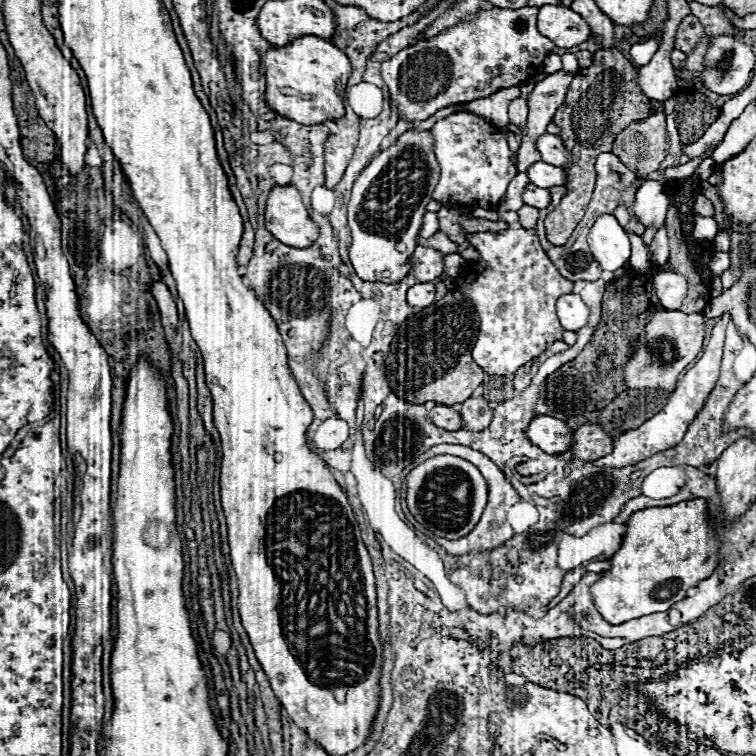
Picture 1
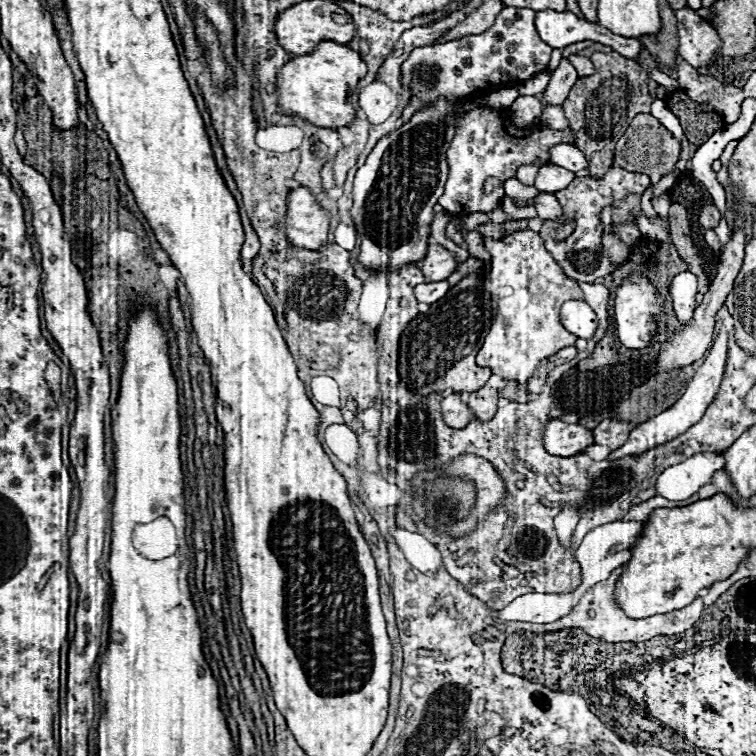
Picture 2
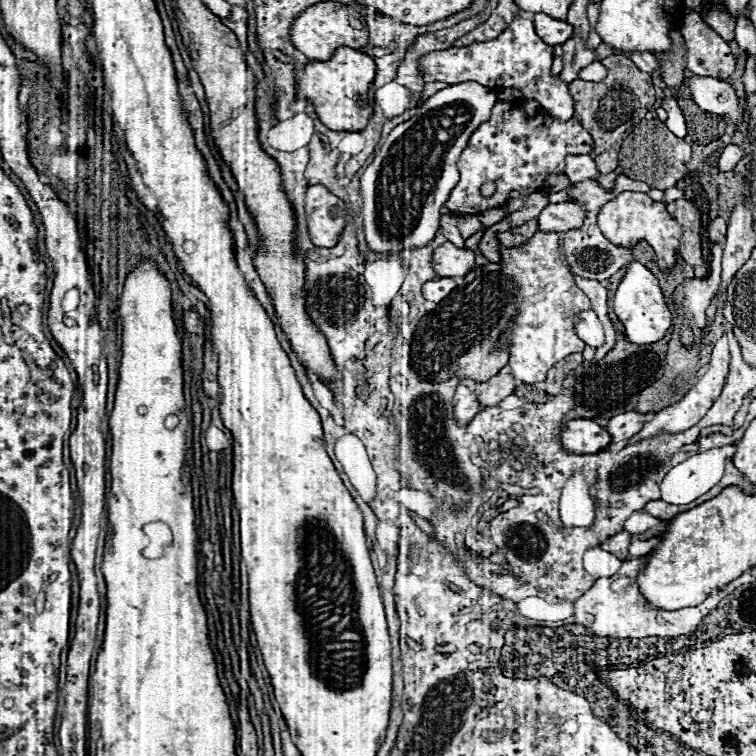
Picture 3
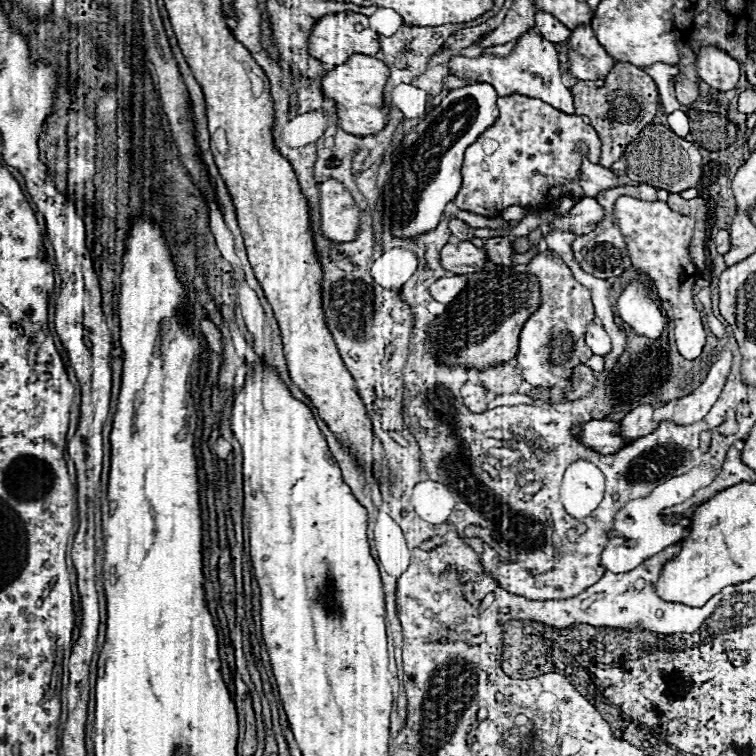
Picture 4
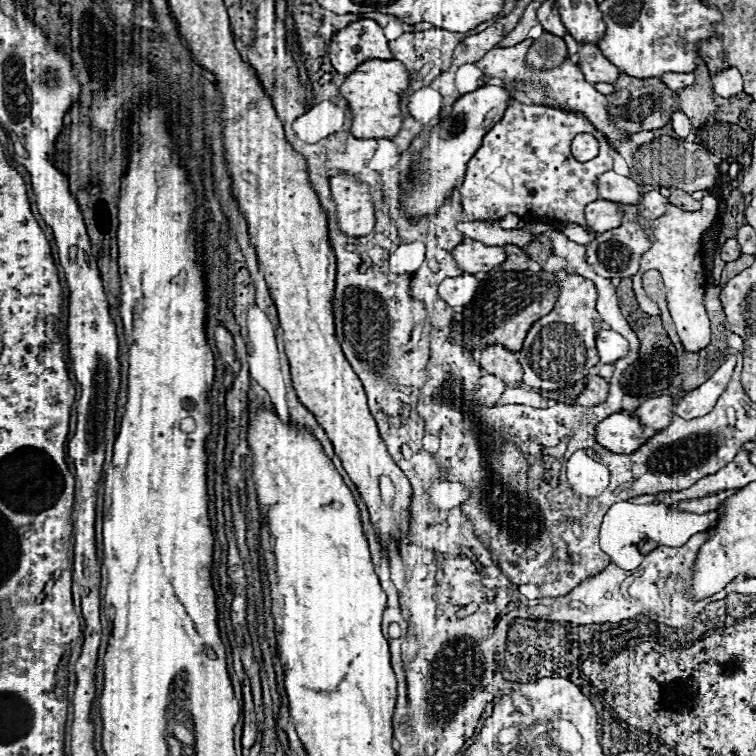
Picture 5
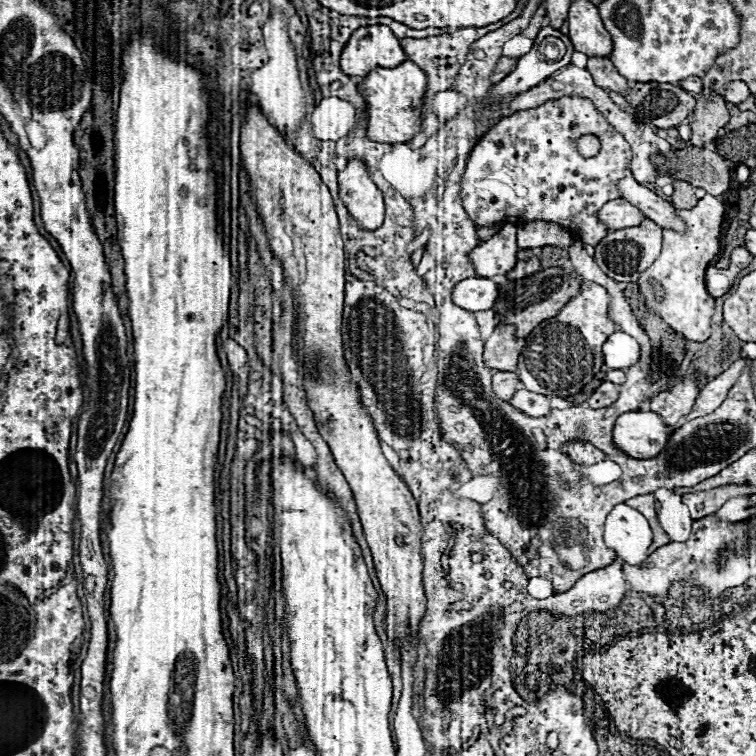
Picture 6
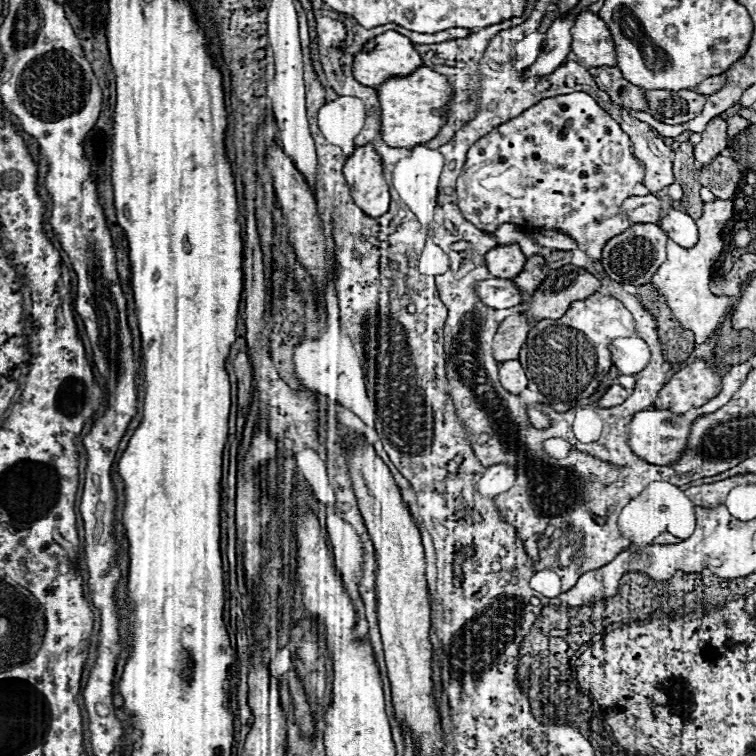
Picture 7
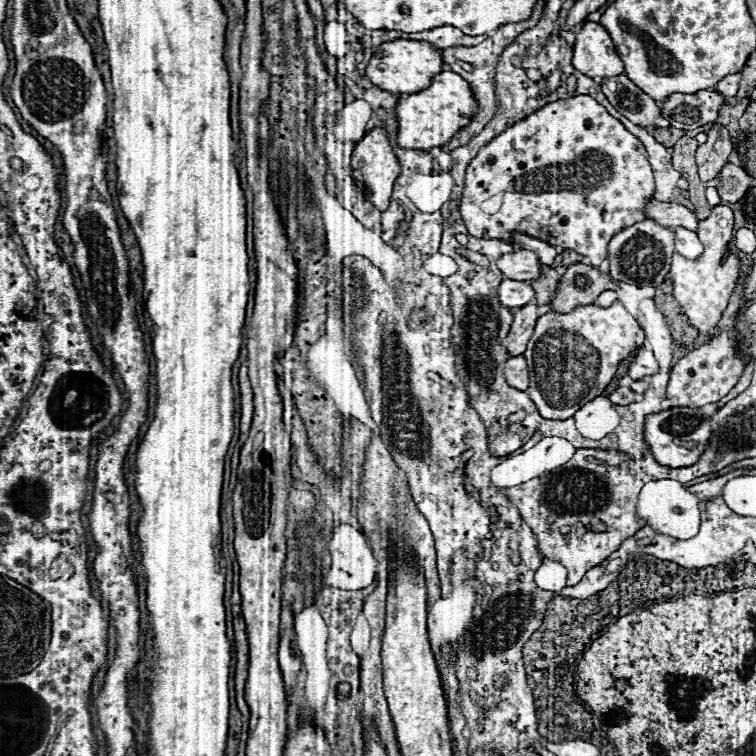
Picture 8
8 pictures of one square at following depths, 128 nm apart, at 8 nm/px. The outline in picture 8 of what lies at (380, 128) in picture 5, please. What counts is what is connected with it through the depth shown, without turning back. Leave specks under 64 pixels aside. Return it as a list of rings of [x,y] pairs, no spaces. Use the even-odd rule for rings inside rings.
[[[454,72],[436,74],[430,88],[418,94],[400,96],[396,106],[396,120],[398,120],[396,140],[402,148],[428,152],[436,146],[444,146],[446,142],[450,142],[460,128],[472,122],[472,116],[476,112],[478,112],[478,100],[474,98],[472,86],[460,74]]]

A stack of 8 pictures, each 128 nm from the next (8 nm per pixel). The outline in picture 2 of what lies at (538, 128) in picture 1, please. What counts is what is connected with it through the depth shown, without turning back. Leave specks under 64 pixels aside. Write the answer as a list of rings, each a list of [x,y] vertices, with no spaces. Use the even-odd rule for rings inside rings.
[[[562,58],[560,66],[552,72],[550,84],[546,86],[546,90],[542,94],[542,106],[546,106],[546,104],[562,104],[566,100],[566,96],[568,96],[574,82],[576,82],[576,70],[568,62],[568,58]],[[522,166],[522,168],[518,170],[516,178],[518,178],[524,186],[534,186],[536,174],[538,174],[538,166]]]

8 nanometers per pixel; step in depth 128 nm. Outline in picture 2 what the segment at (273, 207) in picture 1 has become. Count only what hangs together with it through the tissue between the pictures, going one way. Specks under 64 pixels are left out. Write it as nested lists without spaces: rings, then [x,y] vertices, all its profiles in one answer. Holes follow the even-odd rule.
[[[304,186],[292,190],[284,222],[286,238],[298,248],[318,250],[328,240],[328,228],[330,214],[318,204],[314,194]]]

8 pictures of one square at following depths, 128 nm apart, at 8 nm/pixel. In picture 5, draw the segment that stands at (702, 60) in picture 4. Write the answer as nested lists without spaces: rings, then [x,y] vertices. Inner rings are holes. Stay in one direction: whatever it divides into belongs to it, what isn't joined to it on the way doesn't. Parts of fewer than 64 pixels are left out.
[[[726,68],[720,74],[712,76],[714,82],[714,90],[718,96],[722,98],[732,98],[742,94],[742,76],[736,68]]]

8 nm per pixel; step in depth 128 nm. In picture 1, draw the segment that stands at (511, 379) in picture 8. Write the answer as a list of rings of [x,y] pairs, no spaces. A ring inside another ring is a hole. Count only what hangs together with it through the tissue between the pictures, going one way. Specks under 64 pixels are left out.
[[[436,404],[430,410],[430,418],[438,428],[444,430],[460,430],[462,428],[462,418],[460,412],[456,412],[452,406],[444,406],[444,404]]]

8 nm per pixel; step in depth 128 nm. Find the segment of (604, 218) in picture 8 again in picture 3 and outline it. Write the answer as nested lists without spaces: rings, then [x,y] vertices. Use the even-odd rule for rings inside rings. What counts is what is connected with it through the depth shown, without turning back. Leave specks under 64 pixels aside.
[[[498,100],[496,106],[492,108],[492,118],[488,122],[484,122],[478,130],[474,130],[474,134],[468,140],[468,146],[460,154],[460,160],[458,160],[460,182],[452,190],[452,194],[446,202],[446,208],[450,208],[452,212],[462,212],[462,214],[480,214],[484,210],[500,208],[502,204],[506,204],[508,194],[512,190],[528,192],[528,194],[544,192],[544,182],[550,174],[564,174],[564,168],[566,168],[564,158],[568,154],[590,154],[590,152],[592,152],[592,136],[588,134],[588,130],[582,128],[582,124],[576,118],[562,122],[562,120],[556,120],[554,116],[550,116],[548,112],[544,112],[544,108],[538,108],[534,116],[526,116],[522,102],[520,102],[520,110],[518,110],[518,100]],[[484,182],[496,184],[496,192],[492,196],[480,194],[480,188]]]

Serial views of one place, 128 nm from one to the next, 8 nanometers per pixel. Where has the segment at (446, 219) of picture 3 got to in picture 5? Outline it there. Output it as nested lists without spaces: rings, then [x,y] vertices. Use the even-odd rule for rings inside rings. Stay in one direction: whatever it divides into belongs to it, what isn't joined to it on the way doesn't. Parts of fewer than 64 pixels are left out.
[[[476,220],[476,222],[460,222],[458,230],[470,238],[484,242],[488,246],[504,246],[504,244],[516,244],[518,248],[524,248],[526,244],[538,240],[540,234],[532,234],[526,228],[520,230],[504,230],[494,220]]]

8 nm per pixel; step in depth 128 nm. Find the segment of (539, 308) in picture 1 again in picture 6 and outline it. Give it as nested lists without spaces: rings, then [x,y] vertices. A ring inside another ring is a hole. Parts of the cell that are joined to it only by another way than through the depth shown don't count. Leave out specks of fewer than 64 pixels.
[[[582,282],[580,294],[572,298],[556,318],[548,318],[532,330],[516,366],[526,390],[542,396],[568,398],[578,394],[600,372],[604,366],[602,344],[612,332],[620,330],[608,316],[608,304],[610,296],[602,286]]]

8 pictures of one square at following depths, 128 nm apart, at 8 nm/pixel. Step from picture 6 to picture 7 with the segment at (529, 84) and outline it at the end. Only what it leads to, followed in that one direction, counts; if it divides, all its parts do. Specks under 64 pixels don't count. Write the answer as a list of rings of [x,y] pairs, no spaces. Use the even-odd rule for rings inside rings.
[[[572,10],[560,18],[556,18],[550,26],[550,30],[546,32],[546,40],[544,40],[544,50],[538,56],[538,60],[528,66],[526,76],[546,76],[550,72],[554,72],[570,54],[570,28],[574,24],[578,14],[574,14]]]

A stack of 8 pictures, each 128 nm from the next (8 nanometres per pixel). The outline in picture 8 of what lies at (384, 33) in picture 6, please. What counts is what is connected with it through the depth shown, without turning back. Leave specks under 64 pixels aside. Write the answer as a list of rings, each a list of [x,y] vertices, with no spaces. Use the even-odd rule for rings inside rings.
[[[394,40],[394,42],[382,44],[376,50],[374,58],[368,62],[366,74],[372,84],[376,84],[386,92],[412,94],[428,88],[428,84],[432,84],[432,76],[440,74],[442,70],[446,70],[446,66],[436,46],[422,40]]]

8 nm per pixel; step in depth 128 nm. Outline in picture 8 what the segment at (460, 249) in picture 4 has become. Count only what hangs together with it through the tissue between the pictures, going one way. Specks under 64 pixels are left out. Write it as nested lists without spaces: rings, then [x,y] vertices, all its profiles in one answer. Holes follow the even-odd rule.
[[[528,250],[504,254],[502,258],[498,258],[498,268],[506,278],[512,280],[538,280],[540,276],[544,276],[540,266],[542,264],[538,256]]]

